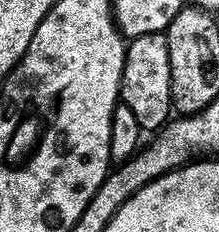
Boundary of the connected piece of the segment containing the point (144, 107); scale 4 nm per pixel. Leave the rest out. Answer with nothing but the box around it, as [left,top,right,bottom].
[119,33,173,133]

